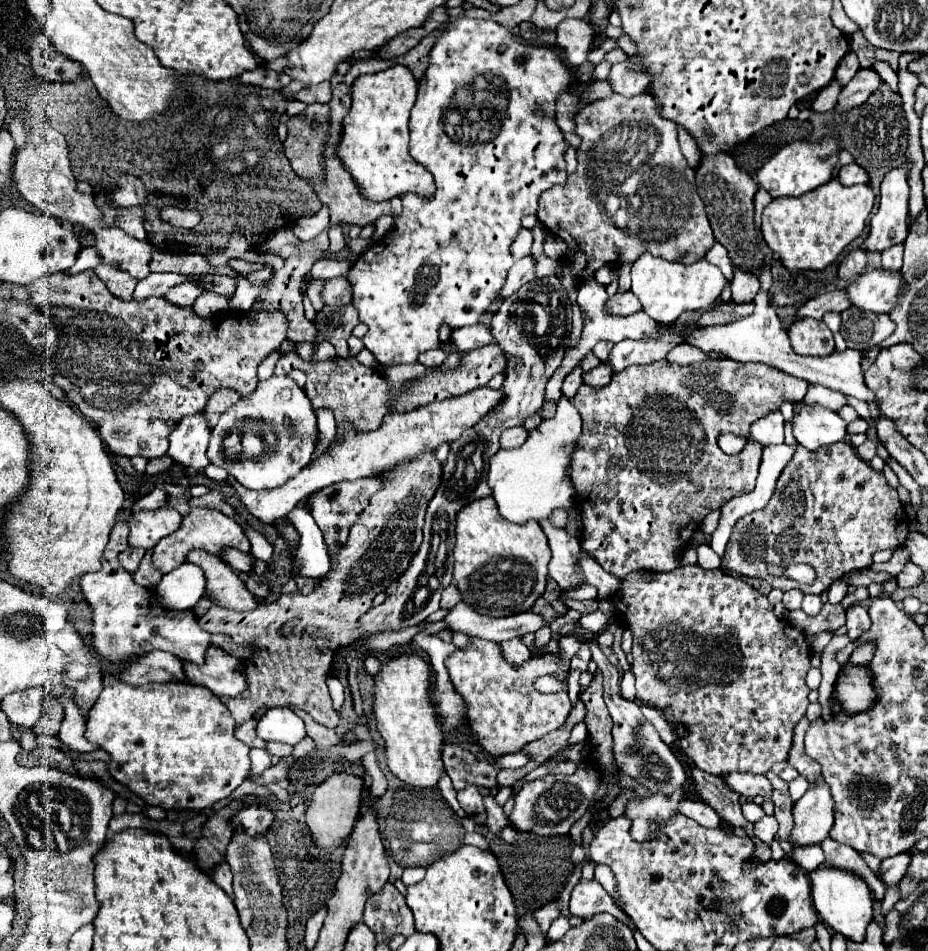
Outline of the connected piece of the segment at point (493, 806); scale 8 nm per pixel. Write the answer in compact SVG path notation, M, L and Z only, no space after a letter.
M484 795L484 805L486 805L486 813L488 813L486 825L490 827L490 831L492 831L492 833L496 833L496 835L498 835L498 831L500 831L502 827L506 827L506 825L508 825L508 819L504 817L502 807L494 801L494 797L492 797L492 795Z

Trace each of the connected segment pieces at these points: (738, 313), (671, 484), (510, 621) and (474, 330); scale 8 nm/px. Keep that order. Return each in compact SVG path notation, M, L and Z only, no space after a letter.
M744 303L744 305L724 305L724 307L714 309L712 315L706 313L706 315L700 319L700 323L702 323L702 327L704 327L704 325L726 325L726 323L730 323L730 321L748 317L752 311L754 311L754 303Z
M658 361L652 365L632 365L620 373L614 373L610 385L606 387L592 387L592 385L580 385L576 397L572 397L572 405L578 409L578 413L582 415L584 421L584 437L578 443L578 449L572 457L572 481L576 485L576 509L582 513L582 521L584 521L584 529L580 535L580 543L582 549L586 553L590 553L606 571L614 573L616 577L626 577L628 573L636 571L636 569L654 569L654 571L672 571L678 567L678 553L686 547L686 541L690 539L692 531L702 523L702 519L712 511L712 509L720 509L720 505L736 495L748 493L754 489L756 485L756 477L758 477L758 465L760 465L760 455L762 455L762 447L756 443L746 443L744 449L738 455L726 455L720 447L718 447L718 437L722 433L734 433L738 437L748 437L750 433L750 425L768 415L770 411L778 411L778 407L782 403L800 403L808 391L810 383L798 377L792 377L776 367L768 367L768 365L760 365L760 363L736 363L736 361L712 361L712 363L694 363L694 365L676 365L676 363L666 363L666 361Z
M462 601L458 605L454 605L452 609L448 609L448 615L442 621L452 631L460 631L460 633L466 633L470 637L488 639L494 643L522 637L524 633L536 633L544 625L542 617L532 613L532 611L494 619L494 617L486 617L486 615L476 613L472 607L468 607Z
M482 323L472 325L472 327L454 329L450 335L450 345L454 349L458 349L460 353L468 353L468 351L478 349L488 343L492 343L492 333L490 333L490 327L482 325Z

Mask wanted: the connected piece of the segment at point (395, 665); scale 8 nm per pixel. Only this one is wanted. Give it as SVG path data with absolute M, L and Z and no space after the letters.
M404 653L396 659L390 659L382 665L382 671L374 677L374 681L376 681L374 713L378 719L378 731L380 731L384 745L386 745L386 759L388 759L390 771L398 779L406 781L408 785L412 785L416 789L434 787L442 775L442 769L444 769L444 765L442 765L444 733L438 725L436 709L430 699L430 665L428 665L426 657L420 653Z

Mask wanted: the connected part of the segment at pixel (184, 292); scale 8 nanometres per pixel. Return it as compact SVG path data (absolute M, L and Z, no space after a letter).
M192 277L192 279L186 279L184 283L176 285L174 289L170 289L164 297L176 305L194 305L196 297L200 297L202 293L206 293L206 289L202 287L202 277L200 277L200 281L196 281L196 277Z

